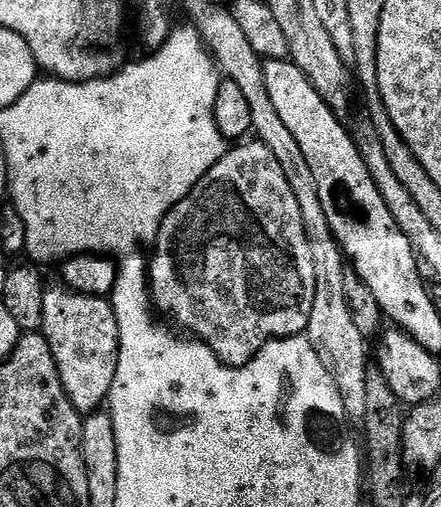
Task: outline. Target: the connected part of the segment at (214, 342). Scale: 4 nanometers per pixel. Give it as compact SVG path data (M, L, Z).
M245 140L242 141L240 144L234 146L237 147L235 147L234 150L232 147L232 149L226 152L226 154L224 154L224 156L220 158L219 161L214 164L209 169L209 171L207 171L205 175L199 180L199 184L195 184L195 188L186 198L184 198L183 200L179 200L179 204L175 204L169 209L169 211L167 212L167 216L161 221L161 227L159 228L159 232L157 233L157 240L151 247L151 257L148 259L147 262L148 293L151 295L151 302L152 305L155 307L156 313L158 315L160 315L159 313L166 314L167 317L174 318L174 320L177 321L183 329L190 330L190 332L193 333L190 335L192 335L194 339L204 342L205 345L213 351L213 355L218 359L218 361L226 366L231 367L247 365L247 363L251 361L251 359L253 359L253 357L256 356L256 354L258 354L259 351L268 344L268 342L273 342L274 340L276 340L276 338L297 338L298 335L300 335L302 331L304 331L305 320L307 317L306 311L303 309L303 306L301 310L301 285L303 285L301 268L300 265L298 265L298 263L295 261L295 258L293 262L292 256L289 255L289 246L287 243L285 243L285 229L287 229L289 226L289 210L291 214L291 203L293 201L293 193L291 192L289 185L287 184L287 178L283 176L283 172L279 168L279 162L275 160L275 156L273 155L271 150L264 146L263 143L256 140Z

